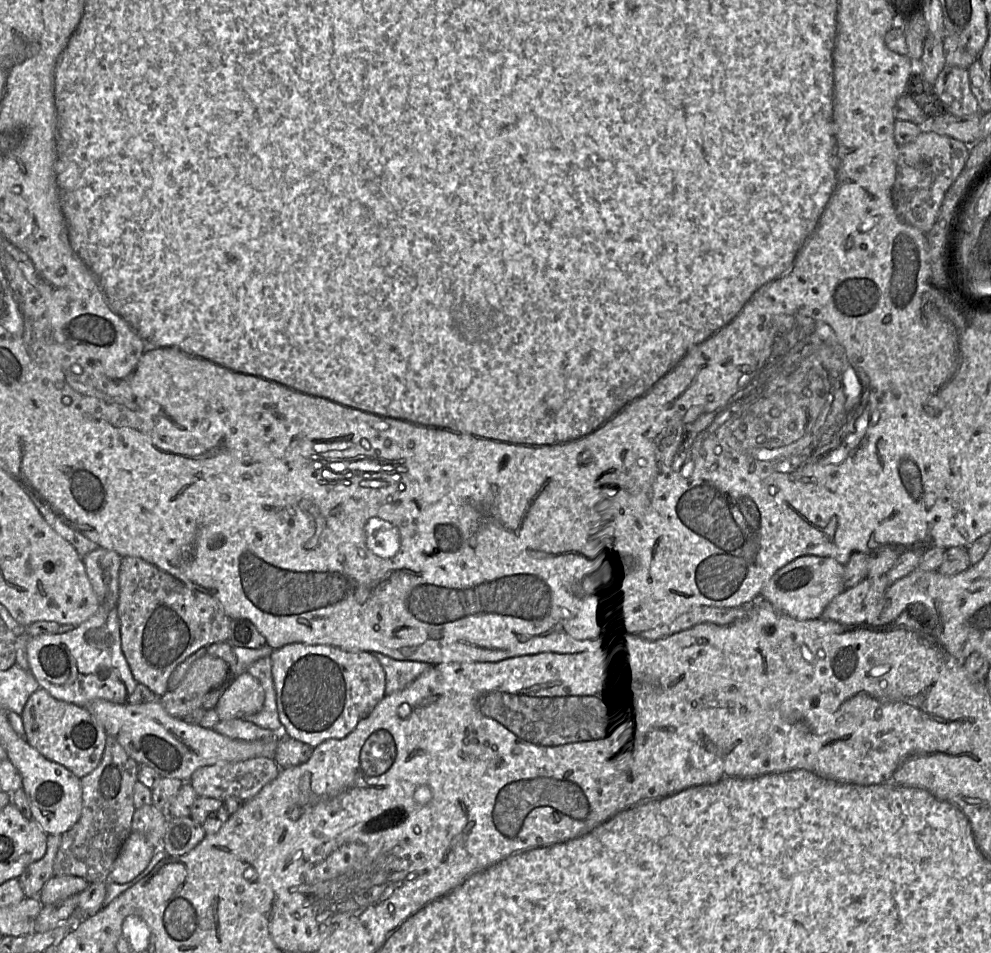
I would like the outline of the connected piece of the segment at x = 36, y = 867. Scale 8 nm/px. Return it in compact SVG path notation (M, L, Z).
M48 835L45 855L41 859L28 865L18 878L27 898L38 897L47 881L54 876L54 860L60 843L61 835Z

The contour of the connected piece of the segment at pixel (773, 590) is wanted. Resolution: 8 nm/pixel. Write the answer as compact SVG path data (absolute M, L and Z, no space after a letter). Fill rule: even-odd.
M801 556L780 568L761 590L760 598L797 620L817 619L843 590L844 566L830 557Z

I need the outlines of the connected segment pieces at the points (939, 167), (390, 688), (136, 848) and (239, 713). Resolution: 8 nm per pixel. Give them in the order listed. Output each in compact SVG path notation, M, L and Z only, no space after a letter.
M922 131L914 141L900 146L892 188L893 205L900 220L928 233L938 217L947 190L964 168L969 153L970 145L932 131Z
M371 652L385 672L385 694L389 695L407 688L431 665L426 662L400 661L378 652Z
M132 831L124 842L108 876L108 882L126 883L138 876L149 864L156 847L140 833Z
M249 672L234 678L220 696L215 710L220 721L241 719L258 713L265 701L265 691L261 683Z

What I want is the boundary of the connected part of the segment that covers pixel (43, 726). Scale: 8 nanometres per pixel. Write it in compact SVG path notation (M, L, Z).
M39 688L28 699L21 717L25 739L46 759L64 766L79 779L99 765L107 733L85 707L55 699L46 690Z

